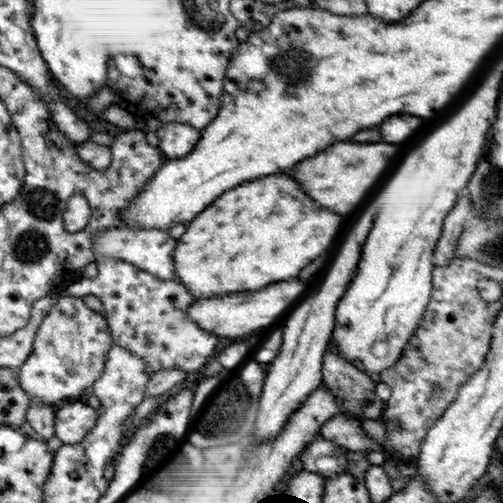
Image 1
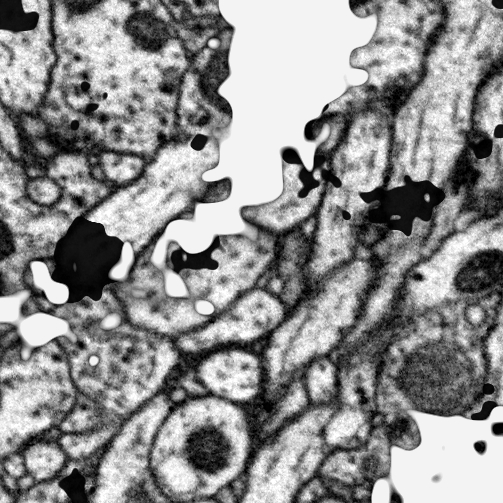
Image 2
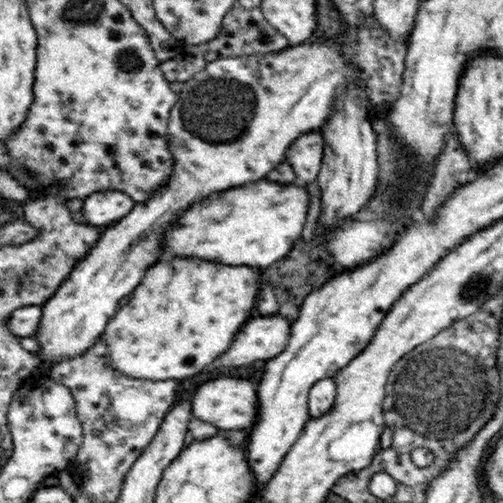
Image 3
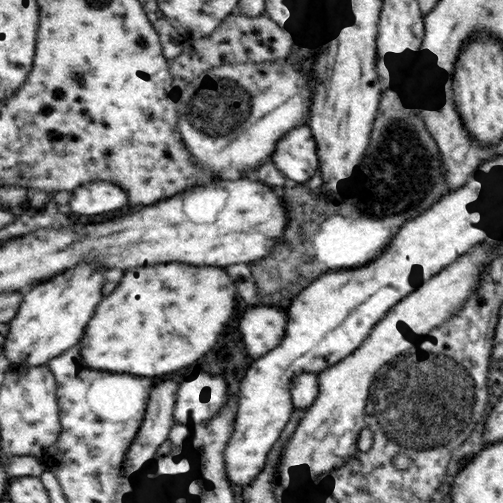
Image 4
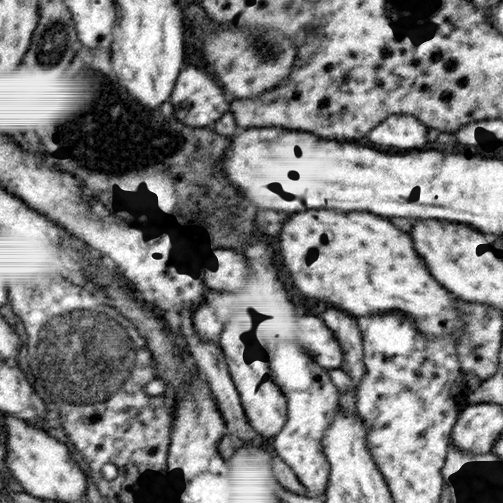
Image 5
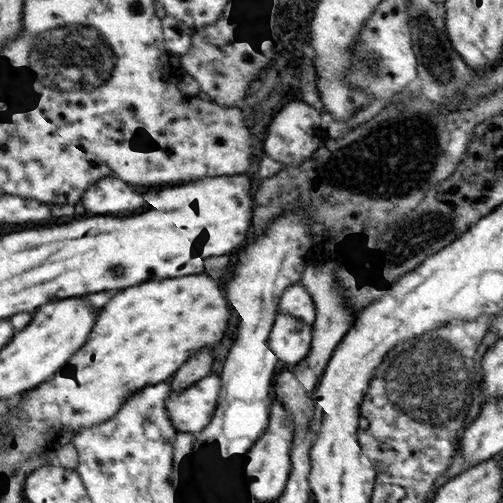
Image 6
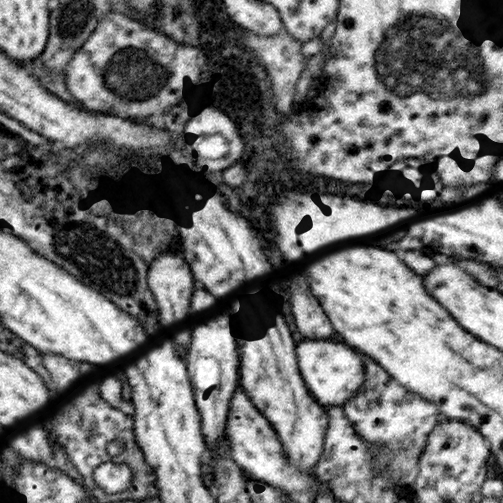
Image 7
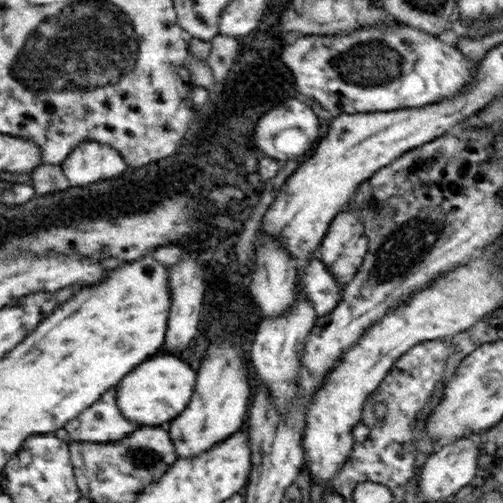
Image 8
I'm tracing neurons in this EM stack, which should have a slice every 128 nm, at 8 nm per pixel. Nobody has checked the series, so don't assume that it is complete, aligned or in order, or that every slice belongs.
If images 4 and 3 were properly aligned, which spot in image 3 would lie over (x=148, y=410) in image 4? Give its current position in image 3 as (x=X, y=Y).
(x=164, y=418)

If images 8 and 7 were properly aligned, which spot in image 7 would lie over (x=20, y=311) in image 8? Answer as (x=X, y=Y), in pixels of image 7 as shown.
(x=474, y=295)

